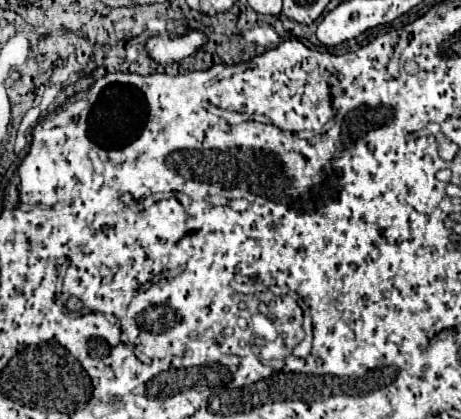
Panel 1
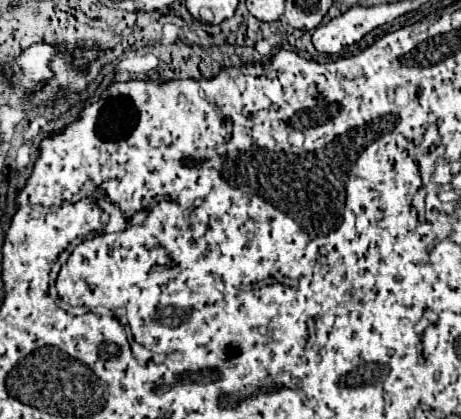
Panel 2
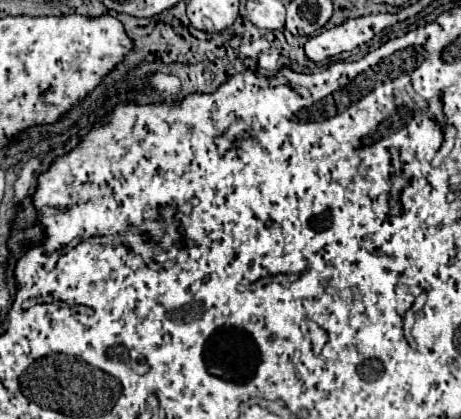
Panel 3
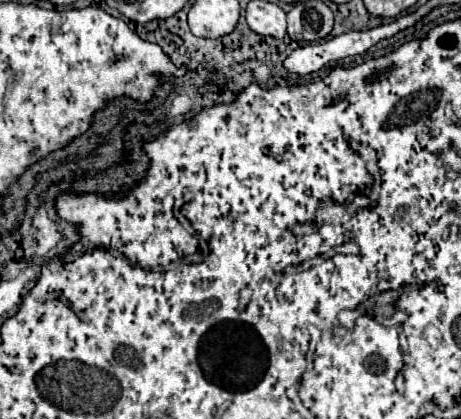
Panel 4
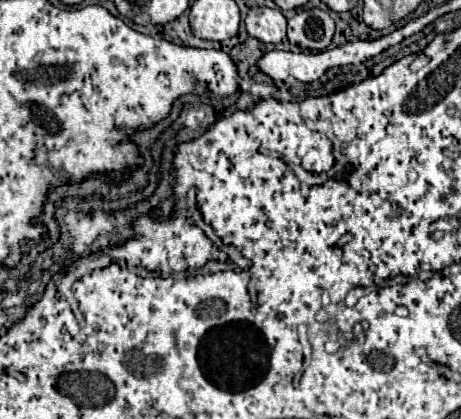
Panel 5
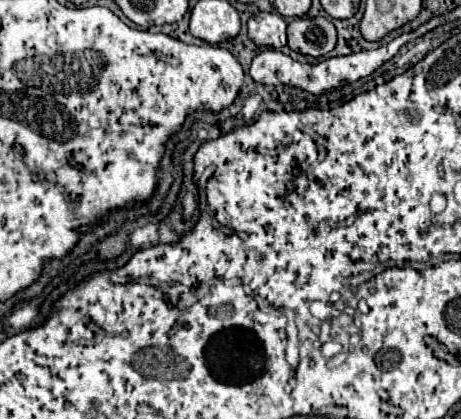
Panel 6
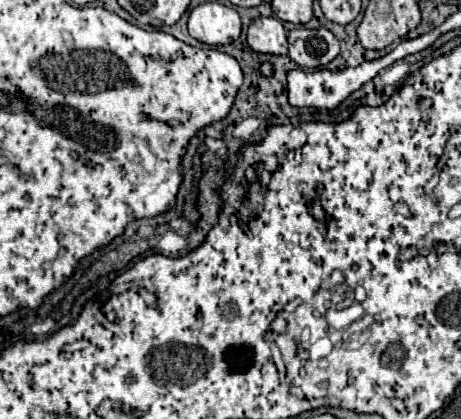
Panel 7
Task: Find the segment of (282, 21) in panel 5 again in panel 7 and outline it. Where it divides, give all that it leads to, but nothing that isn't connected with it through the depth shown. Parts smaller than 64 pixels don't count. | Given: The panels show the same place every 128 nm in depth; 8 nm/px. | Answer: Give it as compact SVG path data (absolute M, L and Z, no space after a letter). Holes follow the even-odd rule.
M260 16L252 20L248 28L248 44L254 52L264 52L264 54L286 54L288 52L286 30L282 22L272 16Z

